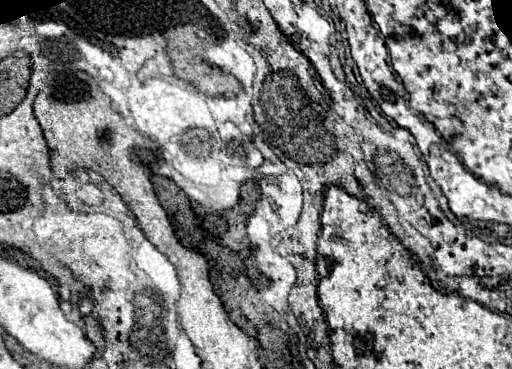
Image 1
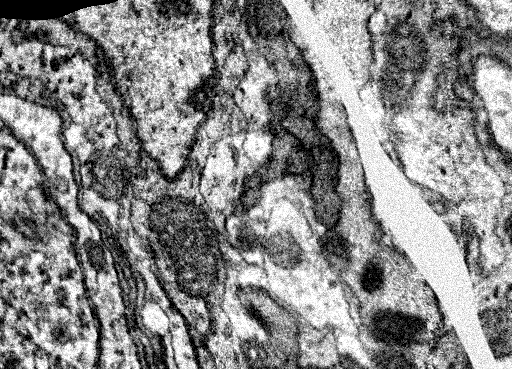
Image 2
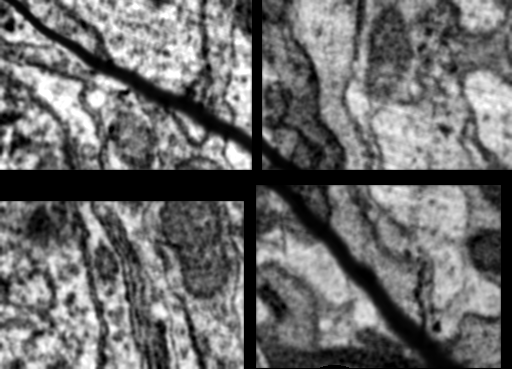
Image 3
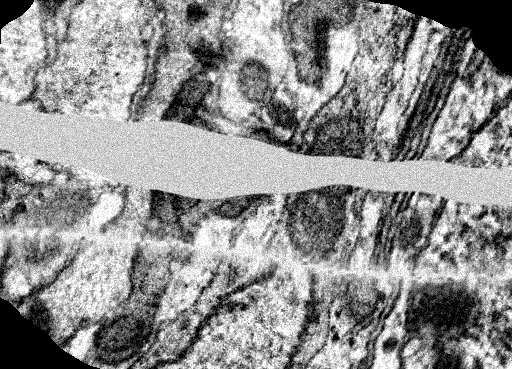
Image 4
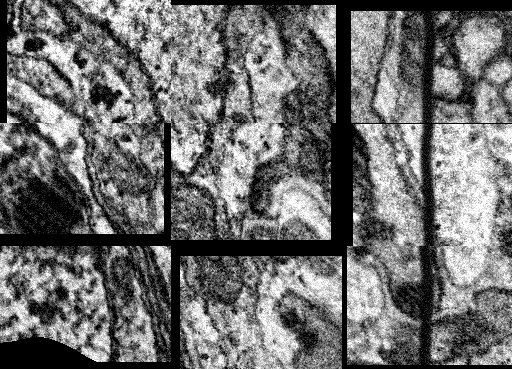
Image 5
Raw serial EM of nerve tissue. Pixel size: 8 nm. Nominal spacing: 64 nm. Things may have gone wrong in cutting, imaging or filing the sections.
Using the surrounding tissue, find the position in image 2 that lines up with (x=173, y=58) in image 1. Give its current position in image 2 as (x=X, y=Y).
(x=290, y=335)

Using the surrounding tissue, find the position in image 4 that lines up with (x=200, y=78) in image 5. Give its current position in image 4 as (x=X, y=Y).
(x=236, y=323)

